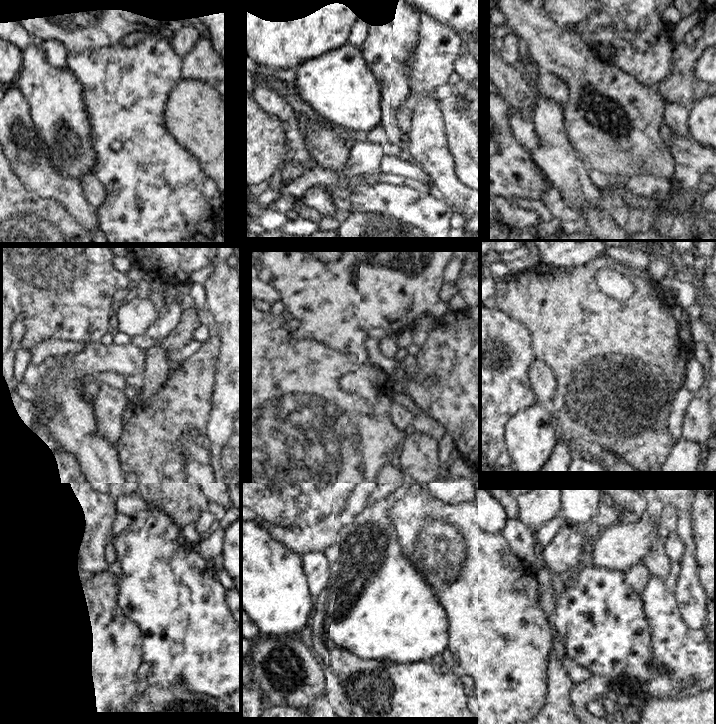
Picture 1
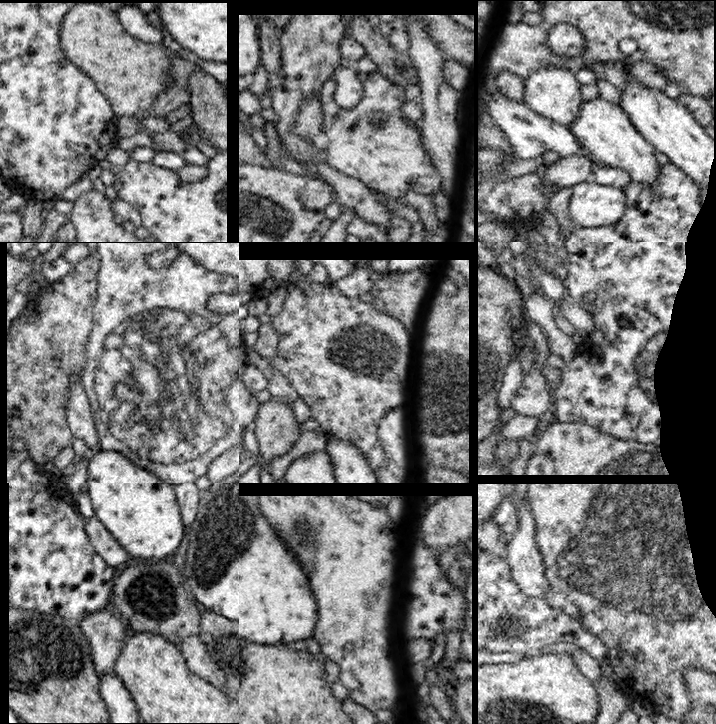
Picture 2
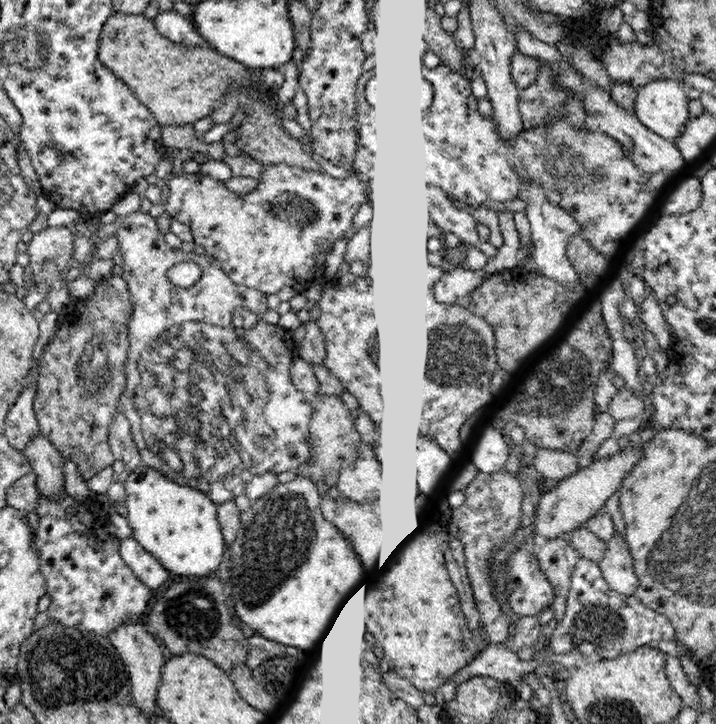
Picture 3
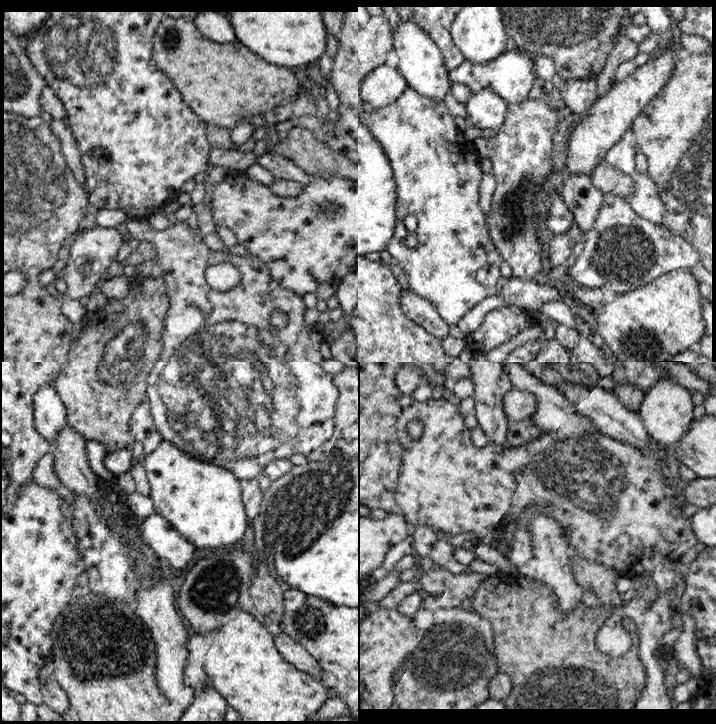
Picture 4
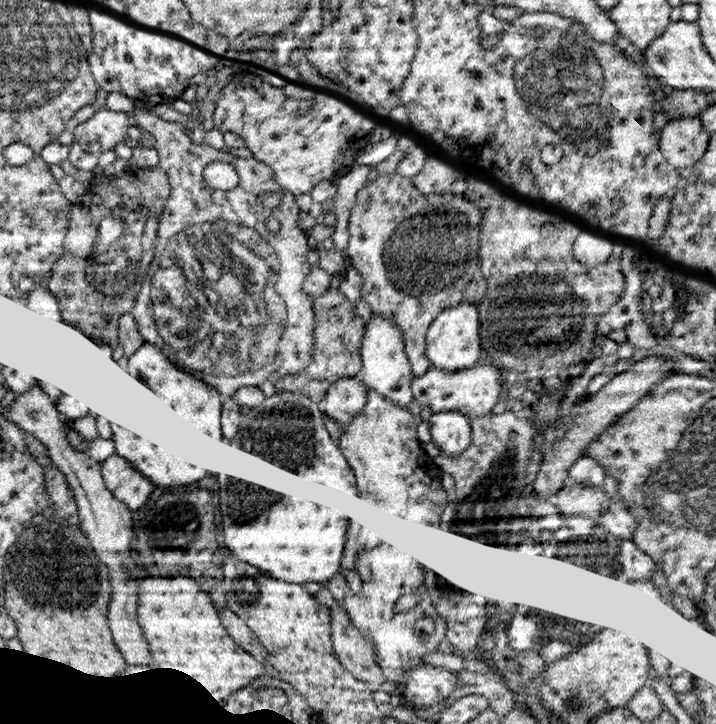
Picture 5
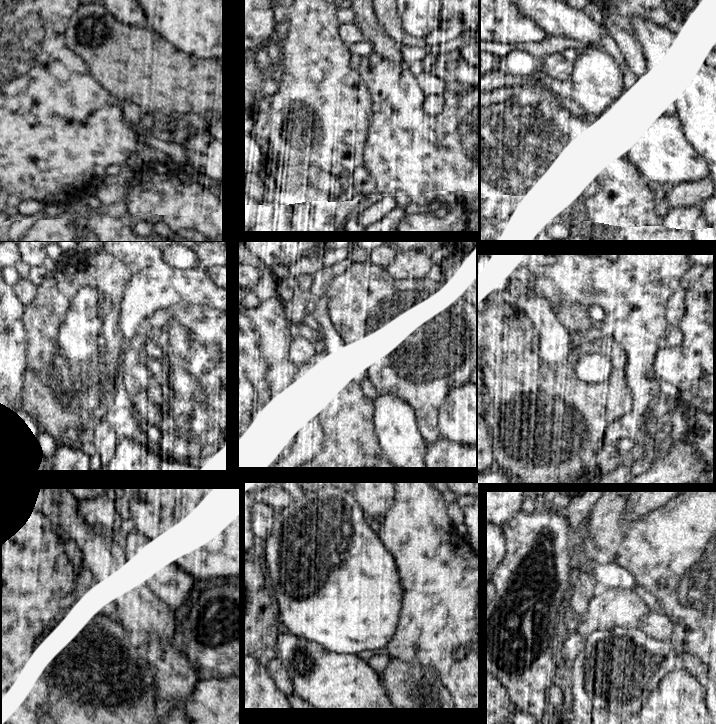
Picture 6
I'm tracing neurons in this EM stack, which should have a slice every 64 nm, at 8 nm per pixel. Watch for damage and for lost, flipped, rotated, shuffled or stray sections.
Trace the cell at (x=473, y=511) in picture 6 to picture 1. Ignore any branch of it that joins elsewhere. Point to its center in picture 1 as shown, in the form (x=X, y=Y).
(x=539, y=507)

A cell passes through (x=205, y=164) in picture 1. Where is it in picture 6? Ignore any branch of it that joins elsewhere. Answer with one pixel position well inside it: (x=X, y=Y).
(x=131, y=64)

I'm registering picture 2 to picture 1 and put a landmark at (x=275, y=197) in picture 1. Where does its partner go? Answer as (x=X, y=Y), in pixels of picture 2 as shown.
(x=141, y=128)

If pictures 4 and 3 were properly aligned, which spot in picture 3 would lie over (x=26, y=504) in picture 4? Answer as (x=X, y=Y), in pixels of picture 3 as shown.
(x=0, y=525)

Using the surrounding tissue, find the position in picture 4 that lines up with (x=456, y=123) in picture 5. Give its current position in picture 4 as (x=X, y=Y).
(x=457, y=525)

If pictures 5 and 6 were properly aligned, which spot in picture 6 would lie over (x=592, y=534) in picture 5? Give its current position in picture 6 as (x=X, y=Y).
(x=624, y=634)

